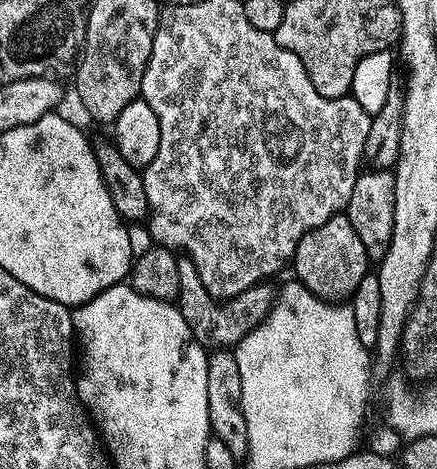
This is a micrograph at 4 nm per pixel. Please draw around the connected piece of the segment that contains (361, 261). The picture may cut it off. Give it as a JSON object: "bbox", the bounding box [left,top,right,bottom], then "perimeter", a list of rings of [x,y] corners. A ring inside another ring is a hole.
{"bbox":[293,212,369,301],"perimeter":[[[342,212],[335,213],[329,219],[325,219],[325,223],[321,223],[321,227],[313,227],[313,231],[304,235],[301,243],[297,243],[293,269],[294,265],[294,276],[306,289],[313,291],[315,295],[324,300],[339,301],[349,299],[355,294],[357,283],[361,283],[361,279],[369,271],[369,258],[365,246],[361,244],[361,238],[357,236],[357,231],[353,231],[353,223],[349,223],[346,212]]]}

